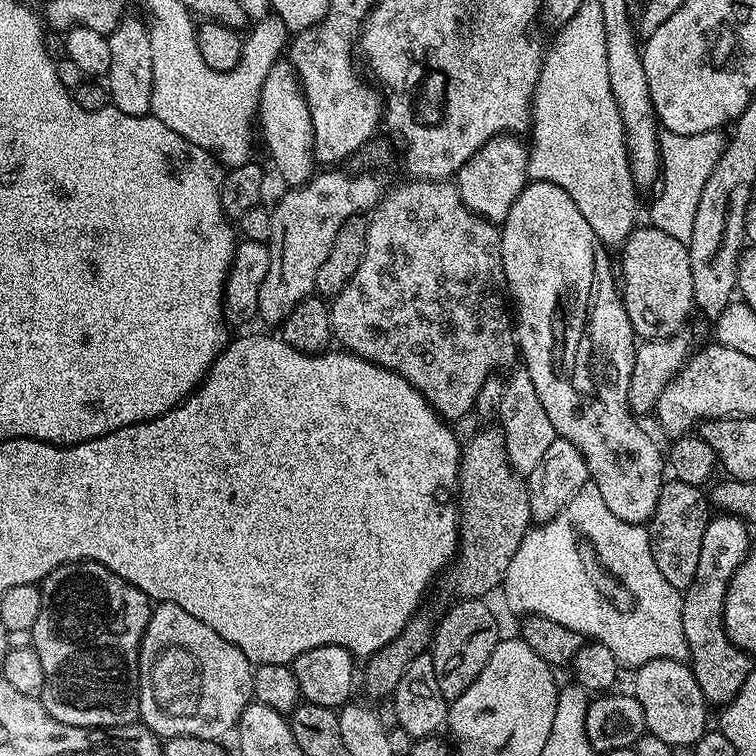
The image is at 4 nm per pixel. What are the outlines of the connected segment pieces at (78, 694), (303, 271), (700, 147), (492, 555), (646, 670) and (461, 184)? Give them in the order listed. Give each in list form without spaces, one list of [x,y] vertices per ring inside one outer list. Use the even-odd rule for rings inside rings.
[[[79,560],[73,564],[58,566],[46,579],[40,581],[38,587],[42,594],[42,610],[38,614],[38,622],[34,622],[30,629],[30,647],[38,654],[38,659],[42,661],[42,671],[46,673],[42,697],[46,711],[58,722],[66,722],[66,726],[75,728],[117,728],[137,723],[140,715],[140,643],[152,617],[153,601],[142,590],[138,590],[138,586],[118,578],[114,570],[106,570],[106,566],[93,560]]]
[[[320,170],[313,175],[312,179],[306,181],[300,187],[289,187],[284,197],[277,202],[276,205],[271,205],[270,211],[272,213],[272,226],[270,228],[270,238],[268,239],[268,249],[270,250],[270,270],[266,273],[266,279],[262,281],[262,290],[258,290],[258,316],[262,321],[265,320],[268,324],[279,326],[283,324],[284,319],[290,314],[290,310],[294,310],[294,306],[298,306],[298,302],[302,302],[307,296],[313,295],[316,292],[316,279],[318,278],[318,270],[322,270],[322,262],[326,262],[326,254],[330,254],[330,246],[334,242],[334,234],[342,226],[342,222],[346,222],[350,218],[359,216],[361,214],[368,214],[375,209],[376,205],[380,203],[386,188],[385,185],[380,185],[380,180],[376,176],[371,176],[370,173],[364,172],[361,176],[351,176],[348,172],[336,172],[340,170]]]
[[[721,130],[706,131],[700,135],[674,134],[673,131],[661,131],[658,136],[660,142],[661,178],[660,188],[651,208],[651,225],[678,241],[688,245],[693,233],[694,217],[698,214],[699,199],[702,189],[706,186],[706,179],[713,172],[724,147],[727,135]]]
[[[484,426],[480,431],[474,434],[468,442],[463,443],[460,453],[460,482],[458,485],[458,511],[460,514],[460,539],[458,541],[458,551],[450,565],[450,572],[453,572],[452,584],[456,587],[456,596],[460,598],[484,598],[487,597],[487,592],[492,592],[501,587],[504,583],[504,575],[510,566],[510,562],[514,558],[514,554],[518,550],[518,546],[522,542],[522,538],[527,534],[530,525],[533,523],[532,515],[530,514],[530,494],[525,477],[516,472],[512,468],[512,464],[507,458],[507,450],[504,449],[504,434],[499,427]]]
[[[654,658],[635,669],[634,697],[642,708],[647,735],[662,738],[667,744],[695,745],[709,727],[710,705],[685,661]]]
[[[505,134],[486,141],[474,155],[456,171],[454,183],[462,202],[483,220],[502,222],[510,214],[510,206],[529,183],[528,148],[520,145],[515,135]]]

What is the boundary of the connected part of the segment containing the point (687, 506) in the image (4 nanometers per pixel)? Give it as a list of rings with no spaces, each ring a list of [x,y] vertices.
[[[675,478],[669,479],[658,494],[658,506],[647,525],[650,550],[654,554],[654,566],[658,566],[662,578],[666,578],[670,586],[681,590],[688,588],[690,582],[694,582],[694,574],[698,571],[698,553],[702,551],[702,534],[706,534],[706,526],[710,519],[710,511],[708,512],[710,500],[704,491],[701,485],[687,484]]]

